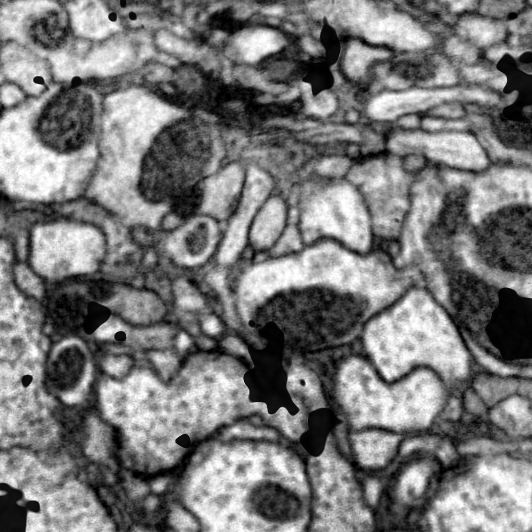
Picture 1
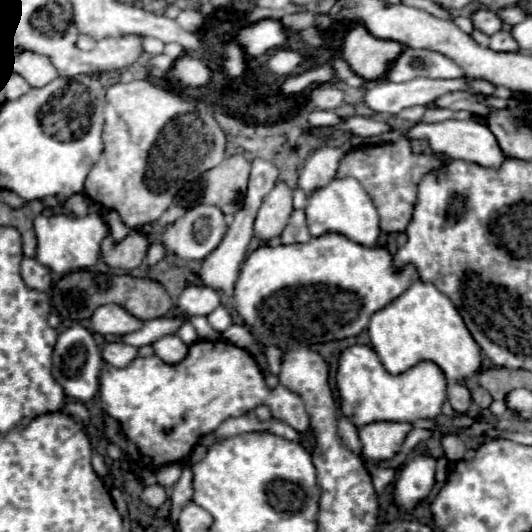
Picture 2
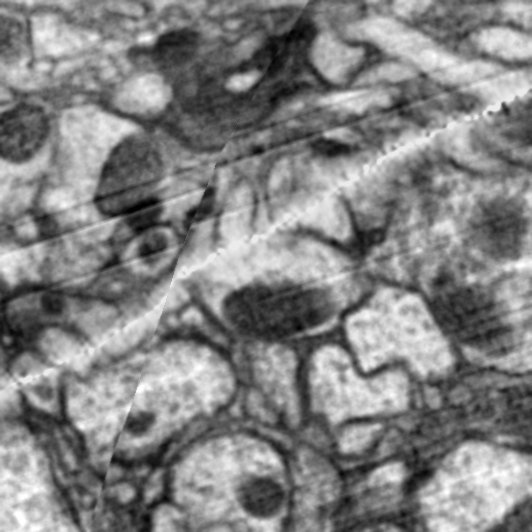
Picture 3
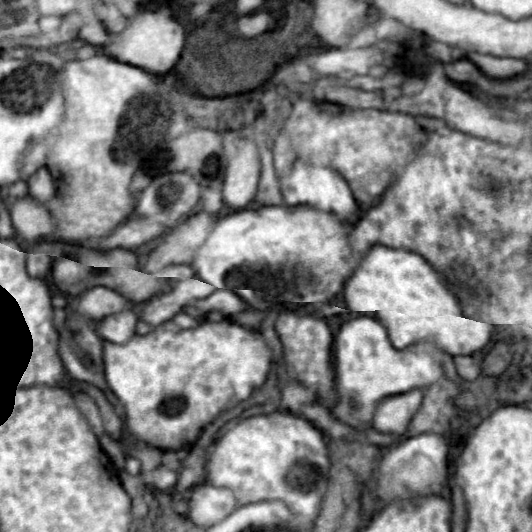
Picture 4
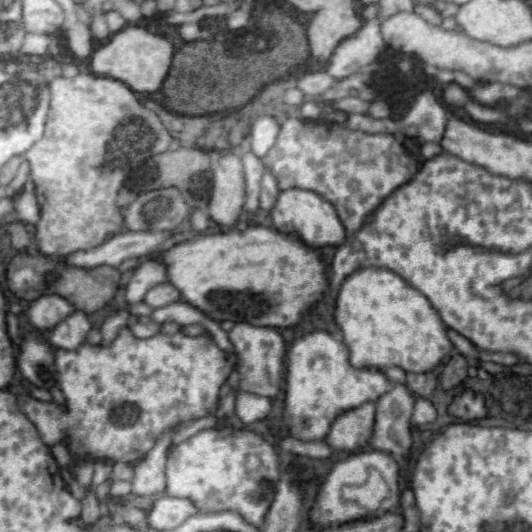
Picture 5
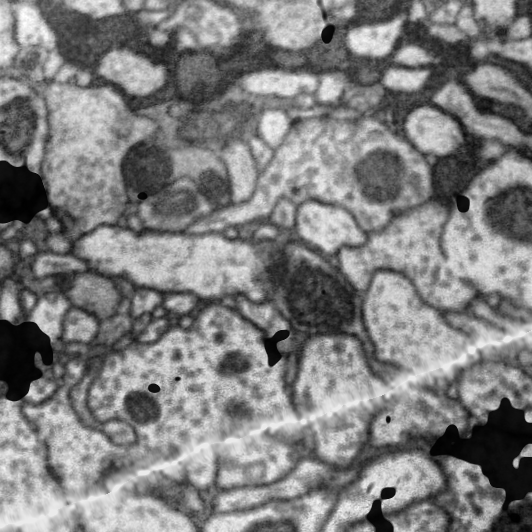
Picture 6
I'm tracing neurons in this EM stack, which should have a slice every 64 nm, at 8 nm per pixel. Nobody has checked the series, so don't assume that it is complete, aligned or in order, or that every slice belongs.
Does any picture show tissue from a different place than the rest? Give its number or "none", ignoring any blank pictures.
none

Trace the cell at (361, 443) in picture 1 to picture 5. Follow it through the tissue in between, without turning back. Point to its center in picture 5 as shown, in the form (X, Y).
(353, 431)

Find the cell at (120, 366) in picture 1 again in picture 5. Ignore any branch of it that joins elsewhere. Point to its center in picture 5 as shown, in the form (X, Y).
(69, 335)

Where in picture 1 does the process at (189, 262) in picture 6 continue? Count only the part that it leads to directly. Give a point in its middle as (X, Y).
(318, 299)

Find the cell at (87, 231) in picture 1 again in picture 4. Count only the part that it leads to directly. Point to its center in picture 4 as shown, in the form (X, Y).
(35, 221)

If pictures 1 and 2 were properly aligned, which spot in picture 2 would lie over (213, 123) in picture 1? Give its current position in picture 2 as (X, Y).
(218, 115)

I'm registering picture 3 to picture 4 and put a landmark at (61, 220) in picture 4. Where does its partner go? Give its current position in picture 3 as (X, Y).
(43, 265)

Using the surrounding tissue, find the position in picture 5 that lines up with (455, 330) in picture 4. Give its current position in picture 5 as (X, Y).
(409, 346)

